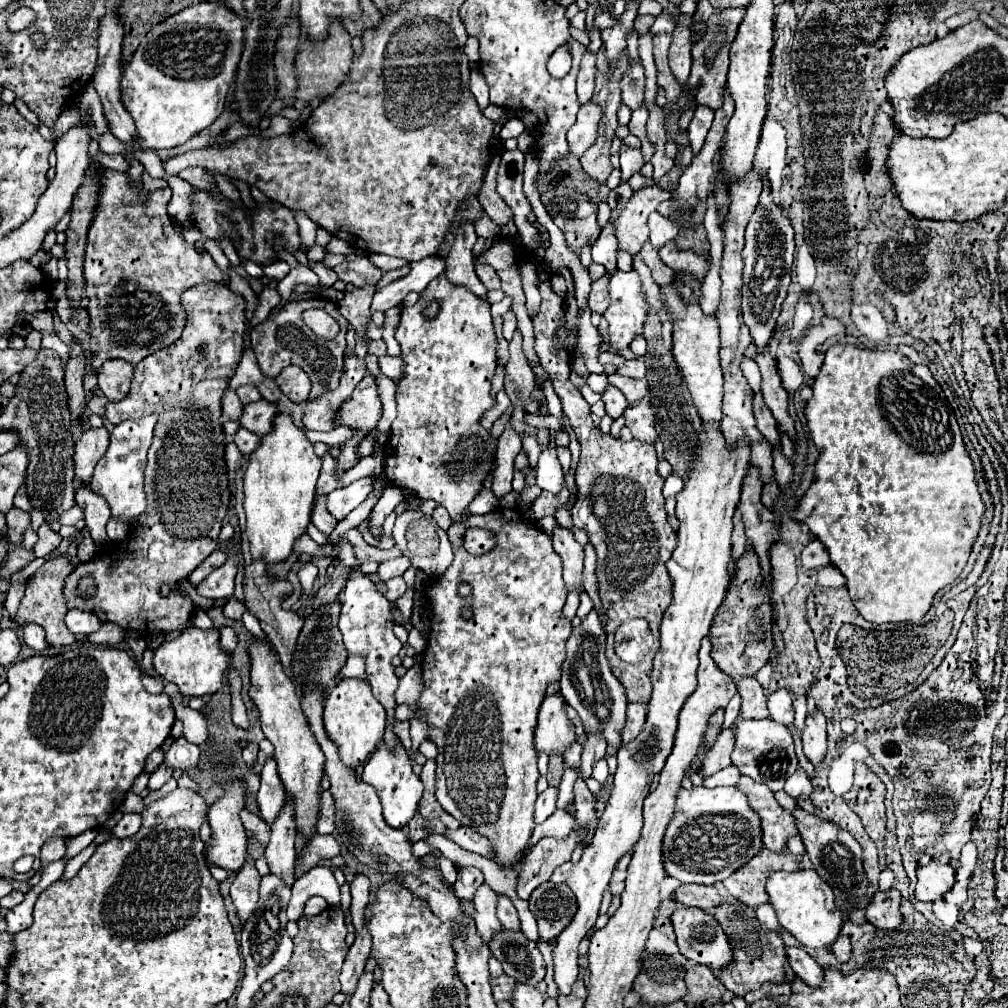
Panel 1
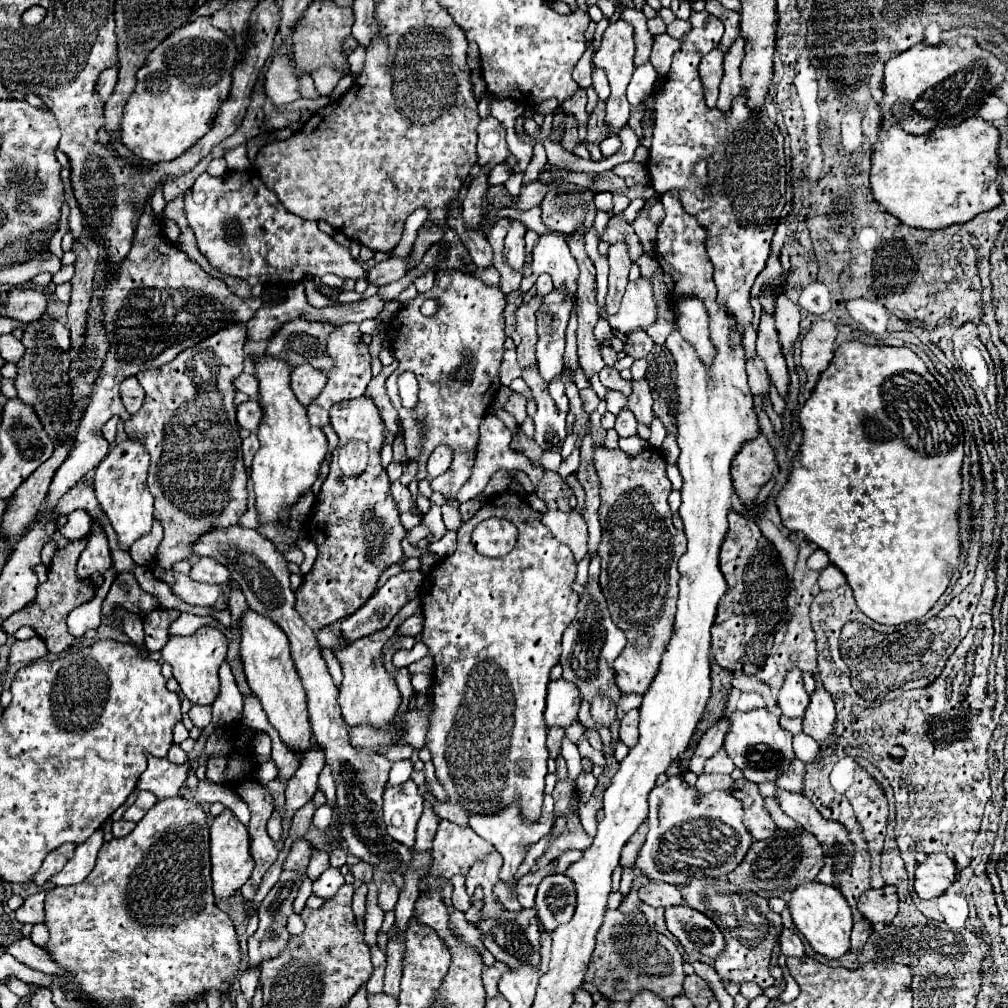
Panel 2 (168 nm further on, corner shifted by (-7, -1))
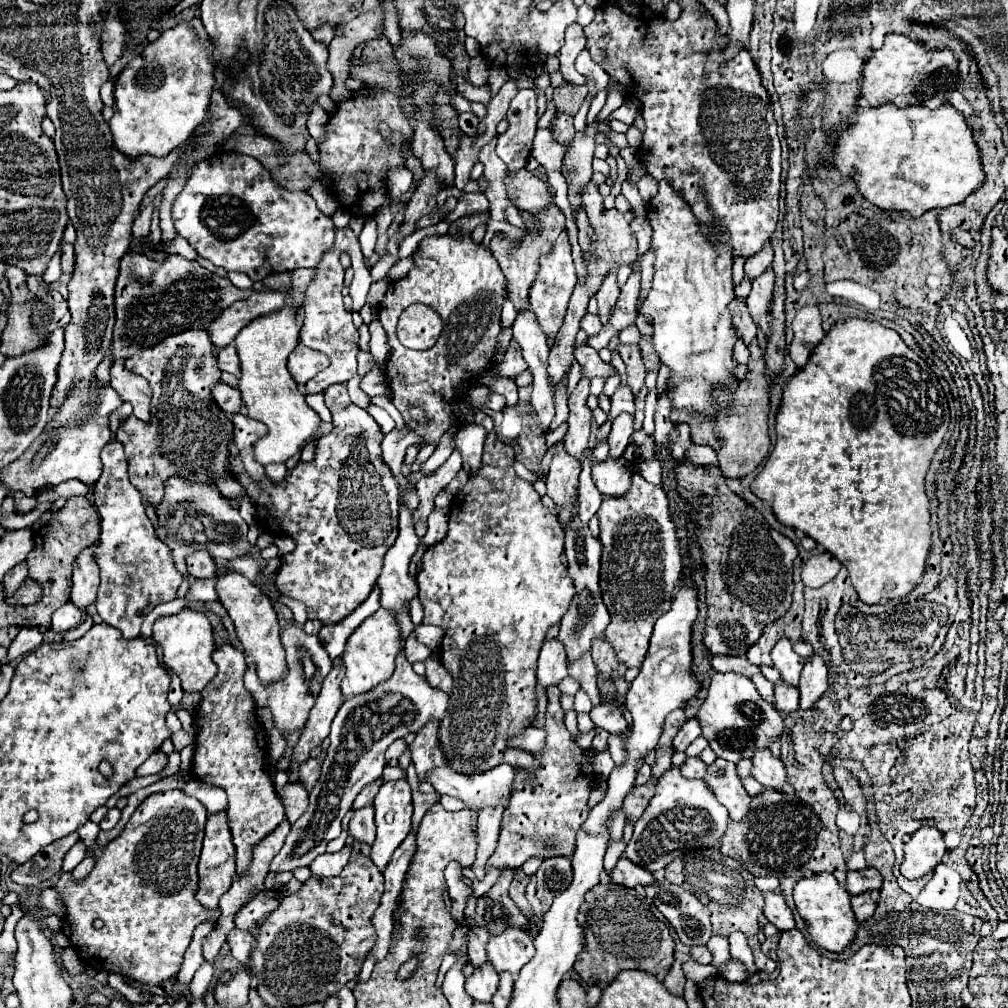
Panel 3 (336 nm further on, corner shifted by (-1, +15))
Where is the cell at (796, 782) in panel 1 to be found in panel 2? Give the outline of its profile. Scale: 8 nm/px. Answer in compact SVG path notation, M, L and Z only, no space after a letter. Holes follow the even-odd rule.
M795 734L793 736L793 748L795 748L797 758L803 760L803 762L807 762L807 764L815 762L815 758L819 754L819 746L807 734Z

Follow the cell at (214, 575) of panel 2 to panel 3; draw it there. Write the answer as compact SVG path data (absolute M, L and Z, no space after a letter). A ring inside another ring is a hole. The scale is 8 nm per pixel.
M197 550L191 556L185 558L187 562L187 572L193 578L213 578L215 576L215 560L205 552Z

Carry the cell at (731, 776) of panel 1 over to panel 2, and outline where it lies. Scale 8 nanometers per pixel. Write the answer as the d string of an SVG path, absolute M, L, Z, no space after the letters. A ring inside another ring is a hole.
M701 774L697 778L695 788L699 792L713 792L713 790L731 790L735 780L729 774Z

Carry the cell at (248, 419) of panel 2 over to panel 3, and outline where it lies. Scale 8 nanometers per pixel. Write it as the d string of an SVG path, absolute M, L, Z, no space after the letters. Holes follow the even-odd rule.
M217 382L211 388L211 398L223 412L239 412L241 410L241 394L237 392L237 388L231 388L223 382Z

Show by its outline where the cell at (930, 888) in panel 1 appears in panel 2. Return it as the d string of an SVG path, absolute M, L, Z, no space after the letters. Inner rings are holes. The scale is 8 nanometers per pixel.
M947 854L929 856L925 862L917 864L915 870L915 892L919 898L929 900L945 894L945 890L955 882L957 868Z

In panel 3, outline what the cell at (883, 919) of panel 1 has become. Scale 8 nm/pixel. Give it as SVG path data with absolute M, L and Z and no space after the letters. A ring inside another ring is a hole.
M863 868L857 872L847 872L847 892L849 894L861 894L861 892L873 892L881 888L881 874L875 868Z

